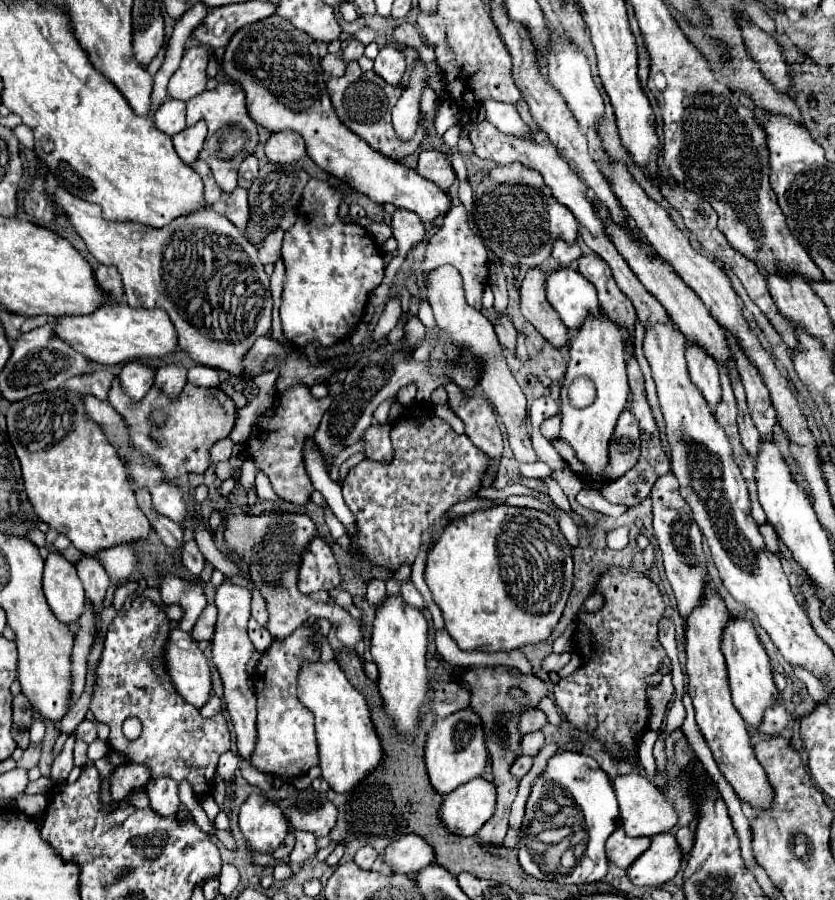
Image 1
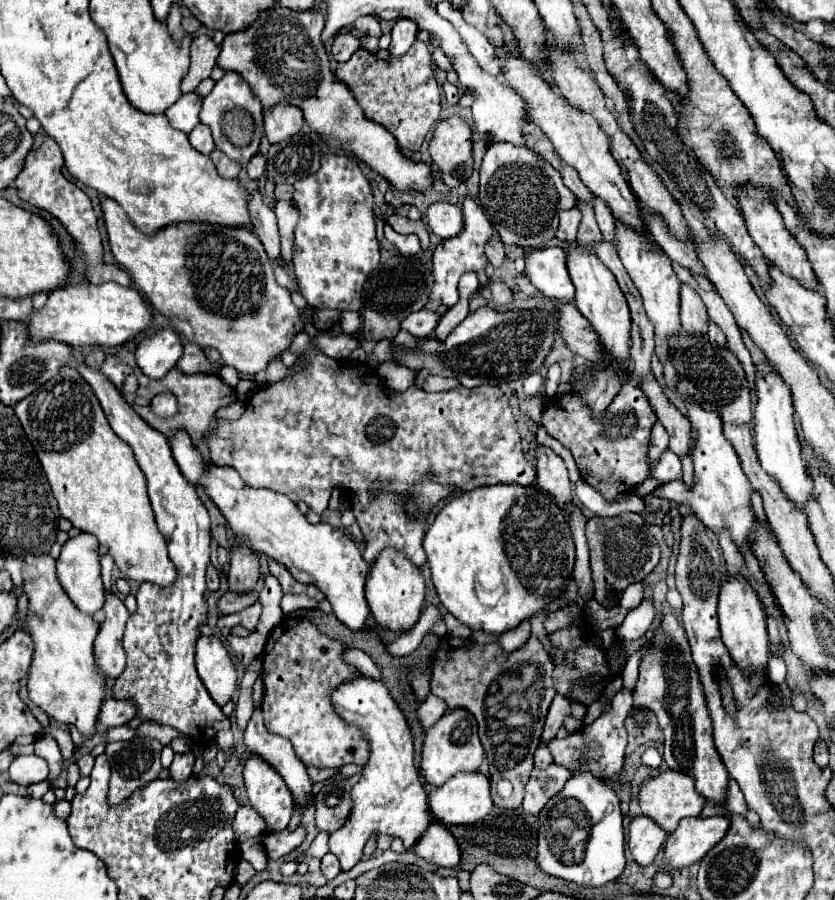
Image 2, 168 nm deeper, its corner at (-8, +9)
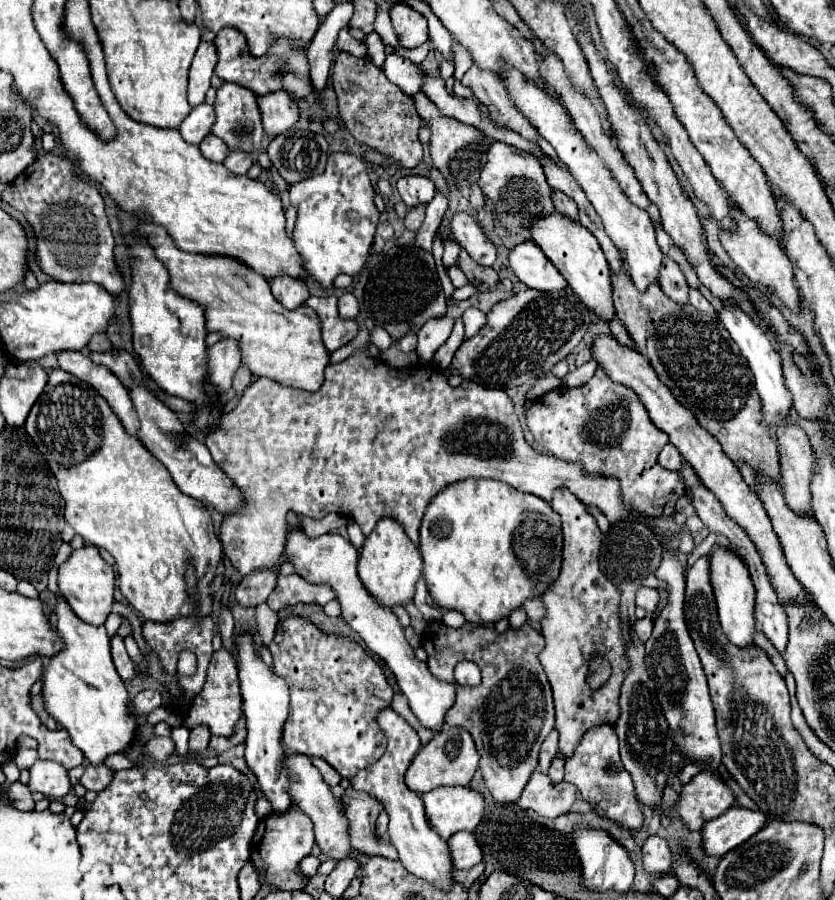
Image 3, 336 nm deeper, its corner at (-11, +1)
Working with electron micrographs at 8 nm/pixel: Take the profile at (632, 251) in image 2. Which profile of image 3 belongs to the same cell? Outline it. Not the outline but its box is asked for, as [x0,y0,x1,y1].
[503,69,663,293]

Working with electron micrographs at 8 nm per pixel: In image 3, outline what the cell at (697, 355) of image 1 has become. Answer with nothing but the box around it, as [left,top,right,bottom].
[661,257,689,305]

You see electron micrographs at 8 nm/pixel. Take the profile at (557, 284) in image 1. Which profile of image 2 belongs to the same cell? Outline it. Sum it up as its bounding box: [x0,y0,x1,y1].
[524,247,574,299]

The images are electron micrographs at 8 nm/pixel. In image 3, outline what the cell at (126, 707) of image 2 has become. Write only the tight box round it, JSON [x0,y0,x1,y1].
[131,689,163,717]

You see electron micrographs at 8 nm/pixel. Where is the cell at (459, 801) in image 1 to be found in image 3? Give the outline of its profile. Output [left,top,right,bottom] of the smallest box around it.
[421,785,485,841]

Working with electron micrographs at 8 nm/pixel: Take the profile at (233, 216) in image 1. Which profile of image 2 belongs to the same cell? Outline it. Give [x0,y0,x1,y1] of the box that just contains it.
[250,191,284,267]

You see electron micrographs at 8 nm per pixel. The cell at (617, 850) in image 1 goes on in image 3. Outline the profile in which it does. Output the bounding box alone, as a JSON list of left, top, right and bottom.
[641,835,671,875]

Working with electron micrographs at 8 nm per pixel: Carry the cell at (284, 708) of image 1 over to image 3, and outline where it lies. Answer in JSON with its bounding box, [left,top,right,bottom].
[269,619,393,777]

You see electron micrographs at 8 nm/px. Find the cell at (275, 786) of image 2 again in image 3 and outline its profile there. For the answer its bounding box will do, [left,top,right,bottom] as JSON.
[239,635,289,813]

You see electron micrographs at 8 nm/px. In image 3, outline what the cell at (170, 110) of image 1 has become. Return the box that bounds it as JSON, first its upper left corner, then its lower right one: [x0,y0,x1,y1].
[179,103,215,145]

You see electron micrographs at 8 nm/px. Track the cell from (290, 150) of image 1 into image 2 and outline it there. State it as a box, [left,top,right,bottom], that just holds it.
[264,103,304,143]

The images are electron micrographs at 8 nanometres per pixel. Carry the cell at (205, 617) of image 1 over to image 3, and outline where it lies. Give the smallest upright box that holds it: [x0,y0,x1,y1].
[235,565,277,607]

